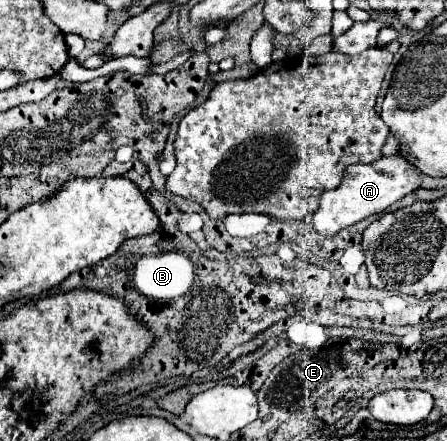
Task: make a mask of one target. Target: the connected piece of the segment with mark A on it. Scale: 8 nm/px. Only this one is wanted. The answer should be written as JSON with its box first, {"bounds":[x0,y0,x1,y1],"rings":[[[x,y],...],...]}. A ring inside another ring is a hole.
{"bounds":[311,154,419,236],"rings":[[[399,154],[383,156],[371,164],[349,166],[343,174],[343,182],[335,190],[323,192],[319,210],[311,214],[311,226],[325,236],[337,234],[339,230],[353,226],[357,220],[363,220],[371,214],[381,214],[409,192],[415,192],[419,186],[419,172]]]}

